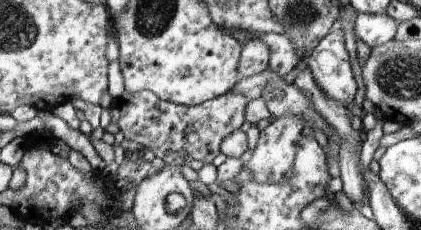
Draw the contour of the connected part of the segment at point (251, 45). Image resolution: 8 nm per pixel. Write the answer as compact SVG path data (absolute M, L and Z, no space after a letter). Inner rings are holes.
M261 35L252 36L252 39L241 48L238 74L243 80L249 80L254 75L265 74L269 69L270 48L260 38Z

